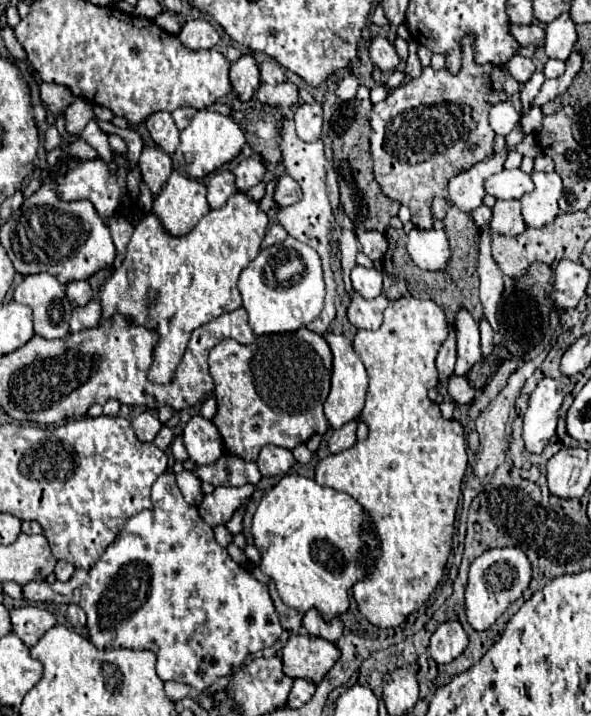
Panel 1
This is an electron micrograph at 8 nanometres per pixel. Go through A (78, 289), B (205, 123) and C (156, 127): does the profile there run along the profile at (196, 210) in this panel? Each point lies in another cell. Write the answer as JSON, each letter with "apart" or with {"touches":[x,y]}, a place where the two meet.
{"A":"apart","B":{"touches":[191,176]},"C":"apart"}

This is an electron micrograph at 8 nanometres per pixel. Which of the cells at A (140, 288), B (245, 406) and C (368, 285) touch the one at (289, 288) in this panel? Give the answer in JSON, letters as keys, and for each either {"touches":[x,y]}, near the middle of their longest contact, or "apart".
{"A":{"touches":[240,275]},"B":{"touches":[281,332]},"C":"apart"}

